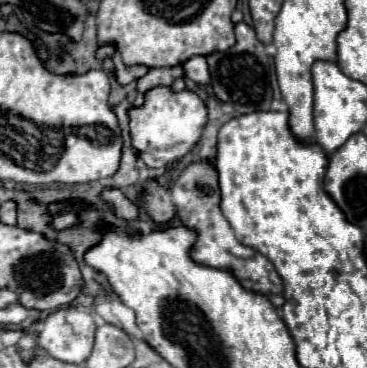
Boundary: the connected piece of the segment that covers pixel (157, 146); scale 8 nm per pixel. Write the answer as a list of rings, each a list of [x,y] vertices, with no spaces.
[[[154,88],[146,94],[146,102],[140,108],[130,110],[132,146],[140,150],[140,158],[150,168],[162,168],[176,162],[200,140],[204,124],[208,120],[206,104],[194,92],[172,92],[170,88]]]

